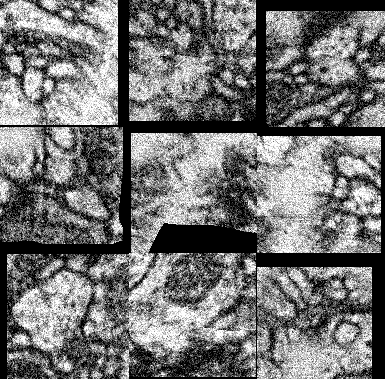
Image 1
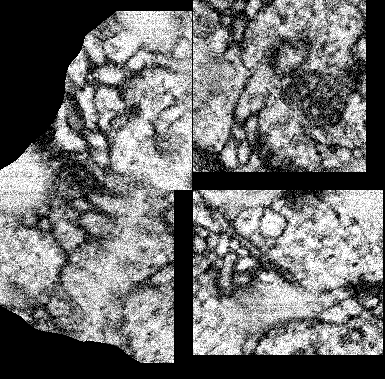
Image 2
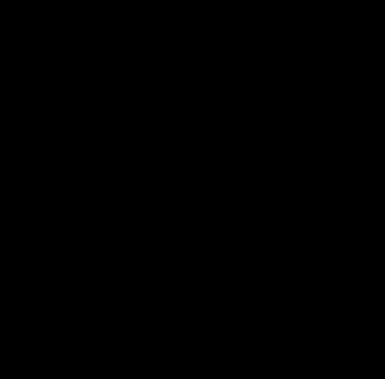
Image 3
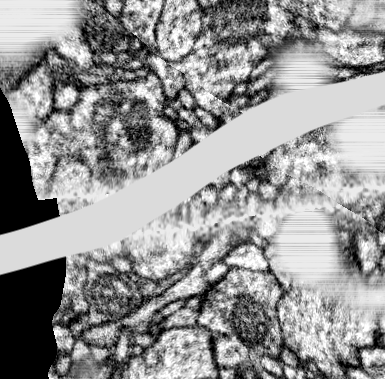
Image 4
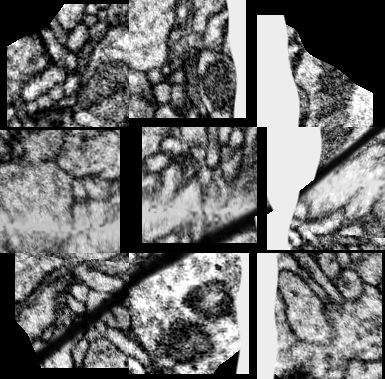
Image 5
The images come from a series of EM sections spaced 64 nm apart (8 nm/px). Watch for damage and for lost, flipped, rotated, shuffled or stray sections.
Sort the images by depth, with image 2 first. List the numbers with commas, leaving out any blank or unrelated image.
2, 4, 1, 5

